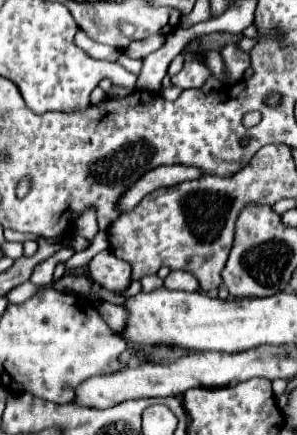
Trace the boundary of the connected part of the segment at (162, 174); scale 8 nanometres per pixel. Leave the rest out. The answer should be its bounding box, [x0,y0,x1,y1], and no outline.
[121,165,201,211]

